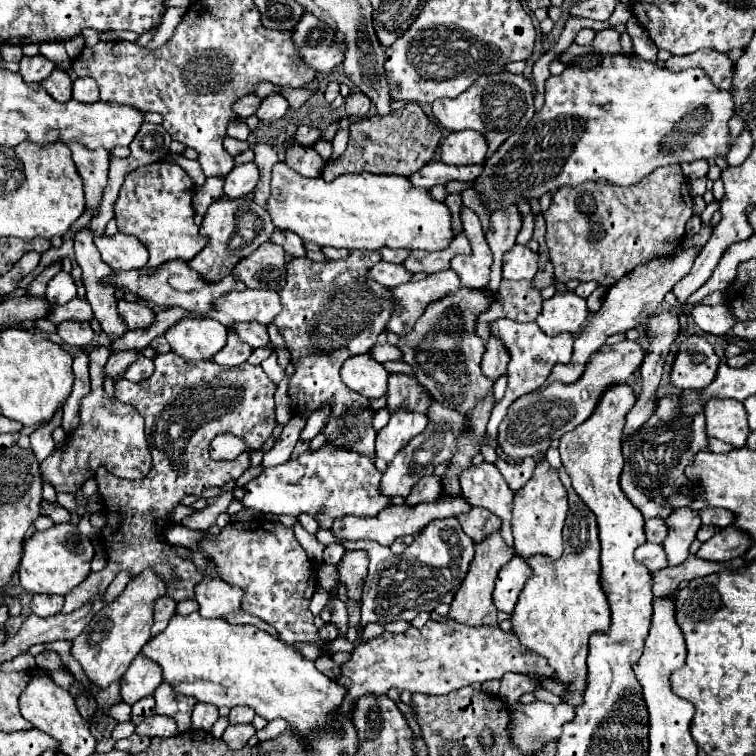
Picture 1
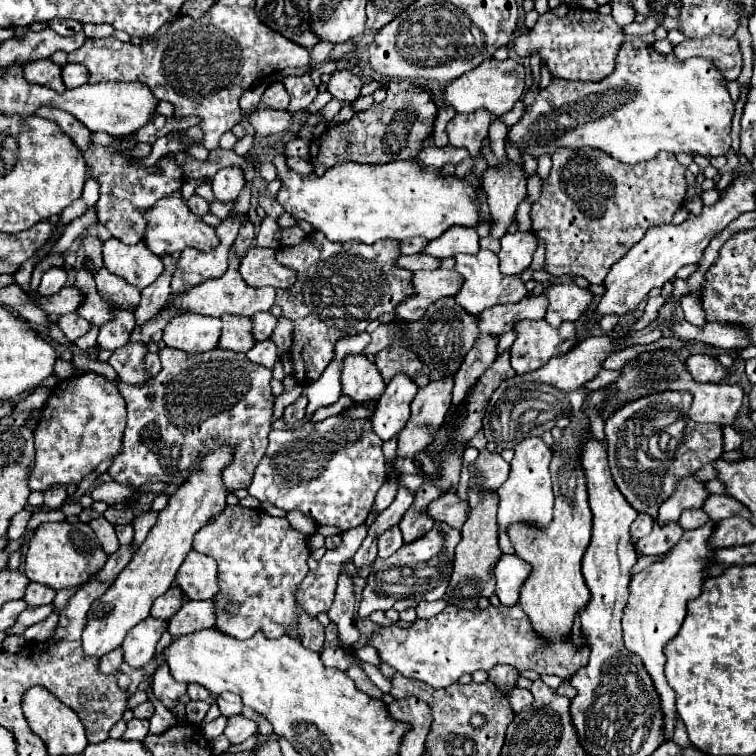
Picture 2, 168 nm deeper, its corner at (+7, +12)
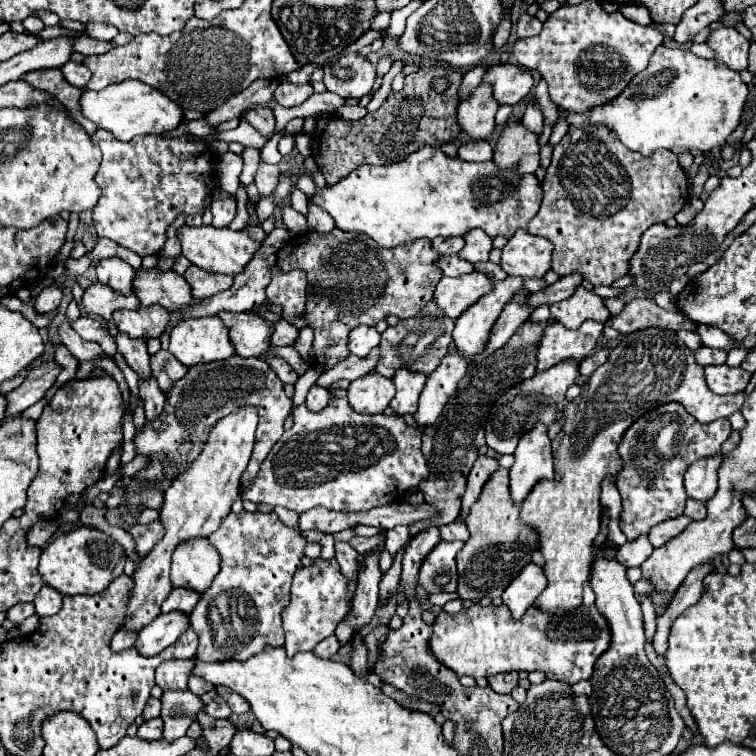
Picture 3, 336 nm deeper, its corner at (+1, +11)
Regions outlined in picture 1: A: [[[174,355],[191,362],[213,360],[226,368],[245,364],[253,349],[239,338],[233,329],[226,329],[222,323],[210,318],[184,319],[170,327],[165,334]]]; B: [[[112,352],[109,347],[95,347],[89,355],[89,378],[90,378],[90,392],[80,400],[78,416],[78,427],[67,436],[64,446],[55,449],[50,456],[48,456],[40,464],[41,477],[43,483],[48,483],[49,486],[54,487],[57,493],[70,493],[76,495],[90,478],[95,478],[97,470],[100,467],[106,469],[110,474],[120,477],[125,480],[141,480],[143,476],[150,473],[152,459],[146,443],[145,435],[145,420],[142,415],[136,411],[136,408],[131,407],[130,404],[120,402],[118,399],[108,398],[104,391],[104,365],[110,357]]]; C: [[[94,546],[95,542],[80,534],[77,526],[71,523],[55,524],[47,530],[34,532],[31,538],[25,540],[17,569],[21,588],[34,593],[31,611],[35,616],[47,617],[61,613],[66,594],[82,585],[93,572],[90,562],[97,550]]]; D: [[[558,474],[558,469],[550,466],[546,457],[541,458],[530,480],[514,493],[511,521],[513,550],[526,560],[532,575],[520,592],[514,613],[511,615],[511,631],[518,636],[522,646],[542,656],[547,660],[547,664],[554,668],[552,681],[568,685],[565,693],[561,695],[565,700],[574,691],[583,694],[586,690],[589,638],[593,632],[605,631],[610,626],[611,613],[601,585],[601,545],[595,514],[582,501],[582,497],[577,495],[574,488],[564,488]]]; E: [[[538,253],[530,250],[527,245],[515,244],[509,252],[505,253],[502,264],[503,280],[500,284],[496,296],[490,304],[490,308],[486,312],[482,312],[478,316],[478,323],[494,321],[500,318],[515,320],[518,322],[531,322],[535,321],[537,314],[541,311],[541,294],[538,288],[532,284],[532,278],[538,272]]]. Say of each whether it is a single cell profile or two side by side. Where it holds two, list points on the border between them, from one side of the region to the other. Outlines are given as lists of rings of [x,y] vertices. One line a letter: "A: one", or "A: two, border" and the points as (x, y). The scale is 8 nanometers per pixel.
A: two, border (228, 329), (224, 345), (210, 358)
B: one
C: two, border (34, 593), (59, 594), (64, 597)
D: two, border (567, 490), (562, 553), (557, 558), (541, 553), (533, 553), (524, 558)
E: two, border (503, 279), (517, 280), (530, 280)

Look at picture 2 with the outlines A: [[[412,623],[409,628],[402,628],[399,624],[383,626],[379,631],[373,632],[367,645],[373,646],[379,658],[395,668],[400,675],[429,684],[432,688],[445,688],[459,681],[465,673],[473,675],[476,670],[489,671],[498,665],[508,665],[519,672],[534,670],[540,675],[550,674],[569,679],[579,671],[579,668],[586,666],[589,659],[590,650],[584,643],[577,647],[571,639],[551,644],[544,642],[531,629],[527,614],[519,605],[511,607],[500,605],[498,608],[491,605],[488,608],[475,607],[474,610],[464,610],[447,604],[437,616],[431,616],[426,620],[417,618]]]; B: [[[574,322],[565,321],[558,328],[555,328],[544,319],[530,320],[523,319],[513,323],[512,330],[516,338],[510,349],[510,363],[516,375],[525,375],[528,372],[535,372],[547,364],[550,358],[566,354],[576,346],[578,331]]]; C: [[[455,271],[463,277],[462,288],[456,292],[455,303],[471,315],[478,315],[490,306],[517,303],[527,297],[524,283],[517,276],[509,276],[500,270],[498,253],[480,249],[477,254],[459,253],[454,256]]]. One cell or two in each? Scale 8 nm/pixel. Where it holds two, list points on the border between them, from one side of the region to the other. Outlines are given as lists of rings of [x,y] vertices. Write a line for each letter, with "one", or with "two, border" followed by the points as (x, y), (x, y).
A: one
B: one
C: one

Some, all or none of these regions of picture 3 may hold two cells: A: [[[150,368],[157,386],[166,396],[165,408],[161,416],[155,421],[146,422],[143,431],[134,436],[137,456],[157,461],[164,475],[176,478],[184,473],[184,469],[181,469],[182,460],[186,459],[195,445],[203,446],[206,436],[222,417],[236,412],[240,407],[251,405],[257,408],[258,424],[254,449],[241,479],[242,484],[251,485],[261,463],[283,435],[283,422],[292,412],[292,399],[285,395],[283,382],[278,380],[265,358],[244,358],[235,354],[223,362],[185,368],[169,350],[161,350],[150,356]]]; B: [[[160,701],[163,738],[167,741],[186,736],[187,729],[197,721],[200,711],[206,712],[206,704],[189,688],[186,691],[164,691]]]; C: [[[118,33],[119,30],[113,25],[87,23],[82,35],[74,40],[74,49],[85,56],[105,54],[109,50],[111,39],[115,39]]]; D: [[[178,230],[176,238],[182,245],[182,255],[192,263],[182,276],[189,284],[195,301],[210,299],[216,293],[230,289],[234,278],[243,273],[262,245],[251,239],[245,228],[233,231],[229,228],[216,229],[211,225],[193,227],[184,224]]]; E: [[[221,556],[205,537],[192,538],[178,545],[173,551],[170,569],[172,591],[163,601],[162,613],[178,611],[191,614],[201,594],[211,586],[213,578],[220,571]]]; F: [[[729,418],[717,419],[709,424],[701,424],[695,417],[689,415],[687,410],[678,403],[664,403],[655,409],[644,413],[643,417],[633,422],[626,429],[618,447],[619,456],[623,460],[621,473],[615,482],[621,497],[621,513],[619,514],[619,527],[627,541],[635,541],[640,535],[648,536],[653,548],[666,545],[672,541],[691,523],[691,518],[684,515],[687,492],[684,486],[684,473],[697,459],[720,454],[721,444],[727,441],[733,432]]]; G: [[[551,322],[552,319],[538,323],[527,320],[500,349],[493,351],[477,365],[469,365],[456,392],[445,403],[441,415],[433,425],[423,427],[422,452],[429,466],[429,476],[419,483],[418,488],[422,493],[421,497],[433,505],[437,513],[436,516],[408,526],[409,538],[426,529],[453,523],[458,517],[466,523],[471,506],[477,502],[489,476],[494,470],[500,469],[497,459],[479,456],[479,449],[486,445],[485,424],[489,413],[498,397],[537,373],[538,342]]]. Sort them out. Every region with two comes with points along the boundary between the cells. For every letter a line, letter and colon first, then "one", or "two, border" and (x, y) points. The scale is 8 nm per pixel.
A: two, border (188, 368), (186, 373), (169, 389), (167, 396)
B: one
C: two, border (81, 35), (100, 39), (108, 43)
D: two, border (192, 264), (208, 272), (228, 274), (233, 278)
E: two, border (172, 589), (176, 587), (190, 588), (200, 594)
F: two, border (683, 514), (681, 513), (678, 516), (655, 524), (649, 530), (648, 535)
G: two, border (478, 455), (466, 477), (465, 490), (460, 500), (458, 516)

